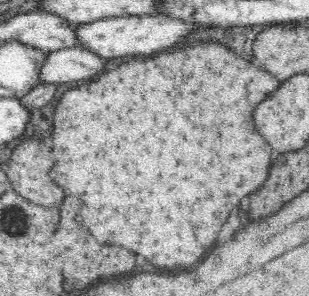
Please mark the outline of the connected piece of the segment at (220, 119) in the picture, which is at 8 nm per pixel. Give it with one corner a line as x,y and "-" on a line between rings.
195,40
186,42
186,46
178,47
176,50
158,52
144,58
127,58
114,70
106,71
98,76
96,80
88,84
76,84
63,88
60,100
54,110
53,126
53,148
52,154
55,160
50,174
52,180
66,190
66,194
80,196
84,200
82,206
82,218
88,224
88,230
98,242
110,242
126,246
128,250
134,250
136,254
142,254
152,264
158,264
160,268
174,268
178,266
194,266
202,258
202,250
208,250
214,240
218,238
218,232
222,224
226,222
230,210
252,190
264,184
268,172
266,164
270,162
270,146
264,142
264,138
258,134
252,122
252,112
258,106
258,102
266,100
270,92
274,92
281,82
272,74
261,67
256,67
250,61
244,59
239,51
234,48
226,48
224,42
211,40

